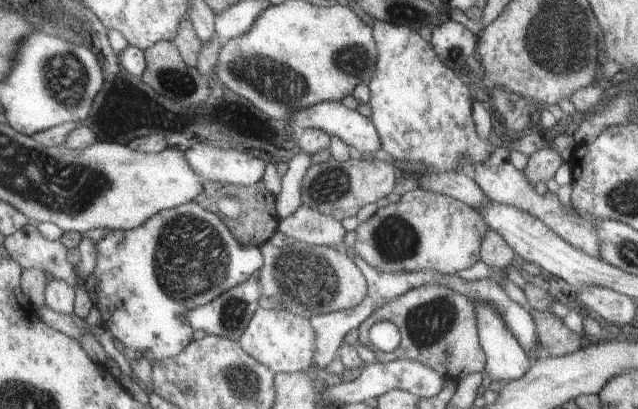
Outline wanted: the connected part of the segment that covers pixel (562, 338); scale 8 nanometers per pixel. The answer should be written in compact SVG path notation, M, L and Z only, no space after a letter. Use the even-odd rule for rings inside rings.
M531 309L535 321L537 321L537 331L539 331L539 343L547 349L551 357L567 357L573 355L581 349L581 335L573 333L563 319L559 319L551 311L539 311Z

